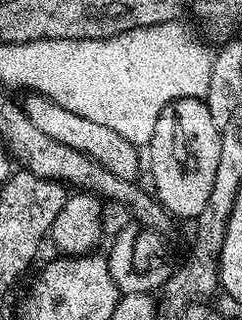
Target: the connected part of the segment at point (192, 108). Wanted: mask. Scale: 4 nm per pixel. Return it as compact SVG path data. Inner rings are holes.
M184 98L164 106L148 151L148 172L150 168L154 175L153 191L159 203L171 217L198 217L207 205L208 194L212 194L212 181L220 159L220 129L212 122L205 99Z

